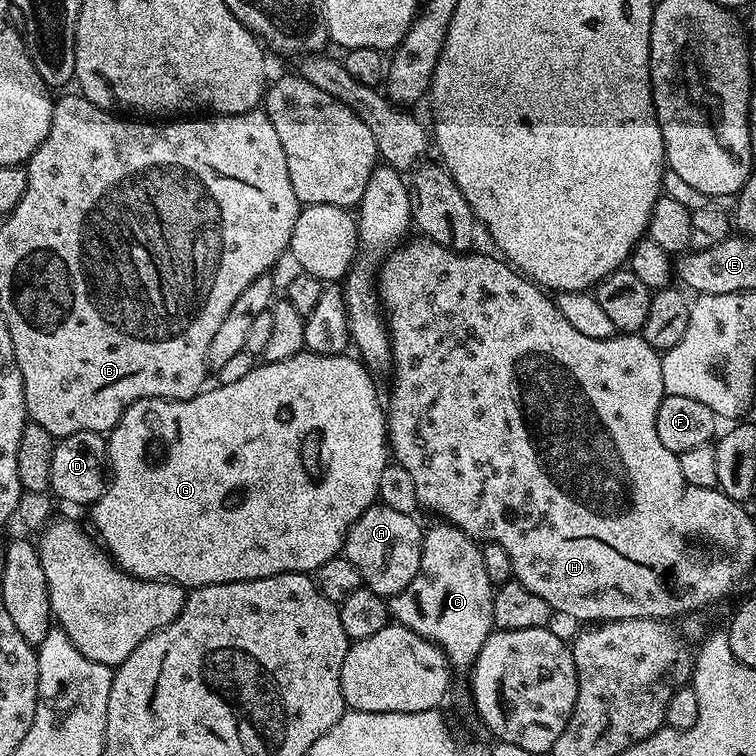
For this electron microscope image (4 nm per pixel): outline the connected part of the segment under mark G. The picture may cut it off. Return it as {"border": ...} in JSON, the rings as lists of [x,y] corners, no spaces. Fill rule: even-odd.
{"border":[[[305,350],[294,354],[294,358],[285,358],[283,362],[257,363],[256,368],[250,370],[250,374],[245,374],[239,382],[217,383],[216,388],[201,390],[189,400],[150,398],[134,402],[106,436],[106,460],[110,465],[111,479],[107,481],[102,498],[98,498],[90,508],[91,527],[99,543],[123,572],[129,572],[140,580],[168,580],[171,584],[182,585],[186,590],[207,584],[270,578],[274,574],[287,572],[315,573],[322,562],[341,555],[344,539],[352,523],[371,504],[377,503],[379,496],[376,495],[380,492],[388,460],[390,464],[386,408],[382,396],[376,393],[376,384],[372,379],[373,373],[355,355],[331,356]],[[155,440],[164,447],[161,460],[148,457]]]}

